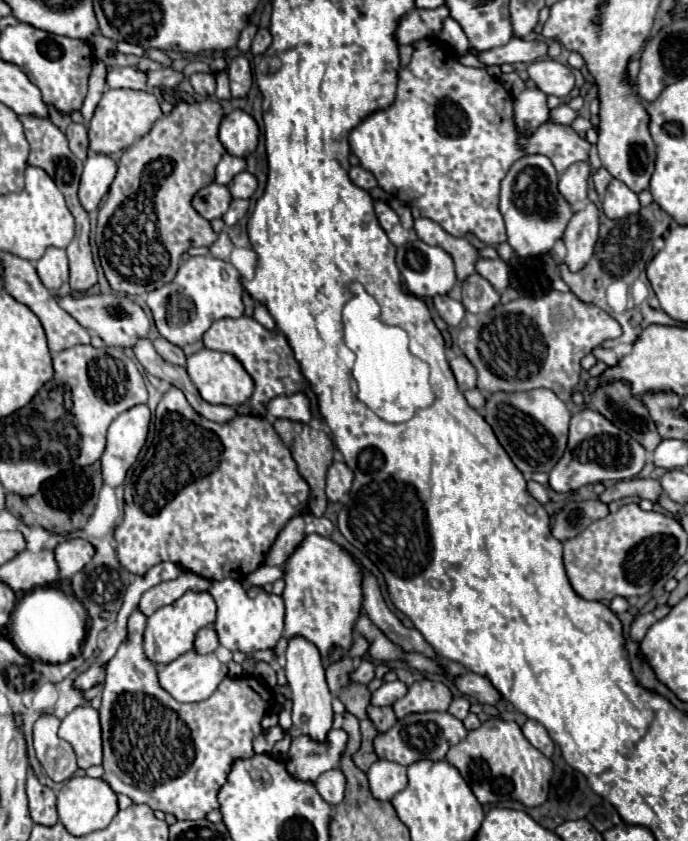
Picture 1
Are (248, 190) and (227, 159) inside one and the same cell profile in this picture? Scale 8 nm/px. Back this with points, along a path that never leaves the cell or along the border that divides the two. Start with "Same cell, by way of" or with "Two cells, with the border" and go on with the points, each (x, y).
Two cells, with the border (227, 185), (232, 181), (232, 178), (234, 178), (236, 174), (240, 174), (240, 172), (245, 172), (248, 169)

